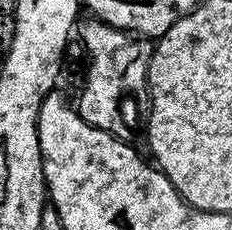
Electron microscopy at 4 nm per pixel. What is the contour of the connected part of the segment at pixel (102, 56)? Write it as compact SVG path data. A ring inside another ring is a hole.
M93 17L87 20L82 27L86 80L82 83L78 103L76 99L76 110L88 125L104 129L115 137L122 137L127 134L126 123L122 120L122 98L147 90L146 69L150 66L152 47L145 38L131 35L129 31L121 31Z

